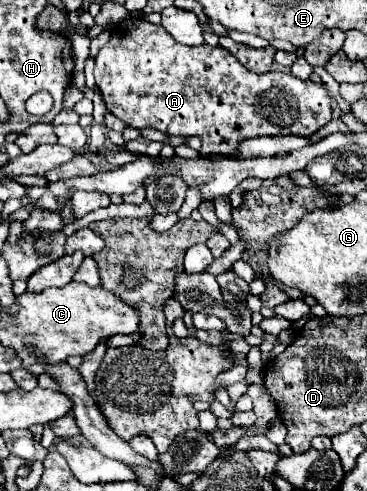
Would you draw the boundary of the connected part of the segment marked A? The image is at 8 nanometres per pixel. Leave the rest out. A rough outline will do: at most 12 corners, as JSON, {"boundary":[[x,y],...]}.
{"boundary":[[128,17],[96,85],[128,127],[238,157],[260,135],[314,135],[322,83],[252,73]]}

